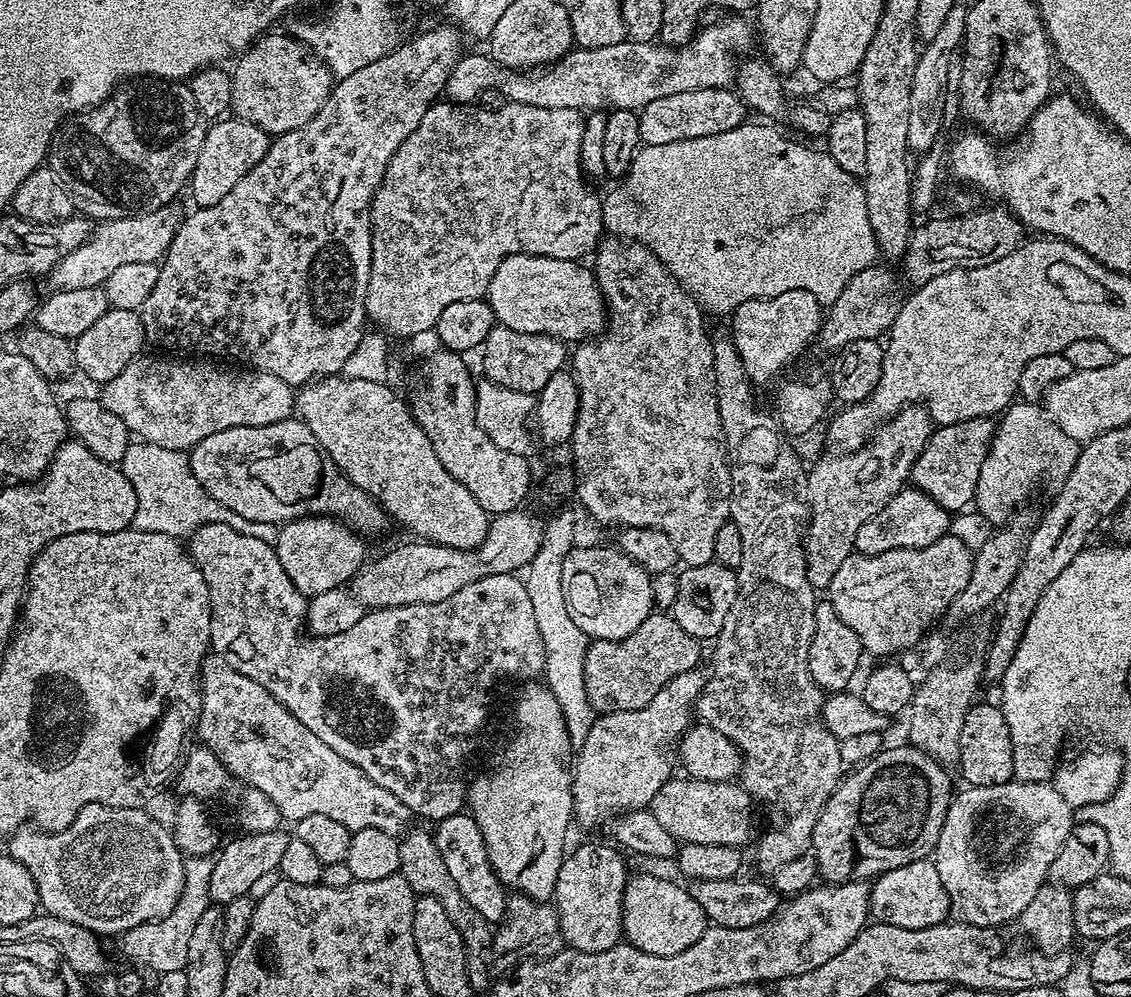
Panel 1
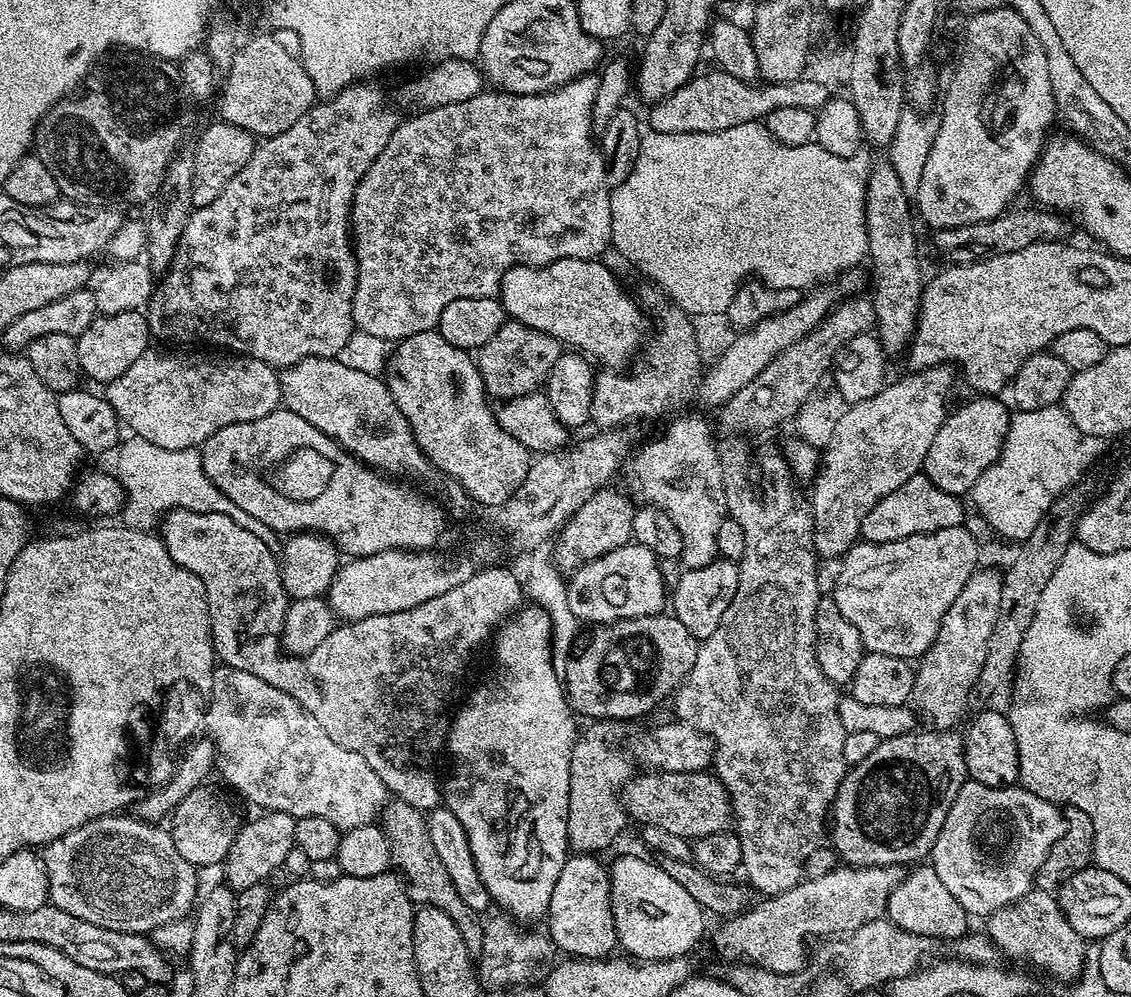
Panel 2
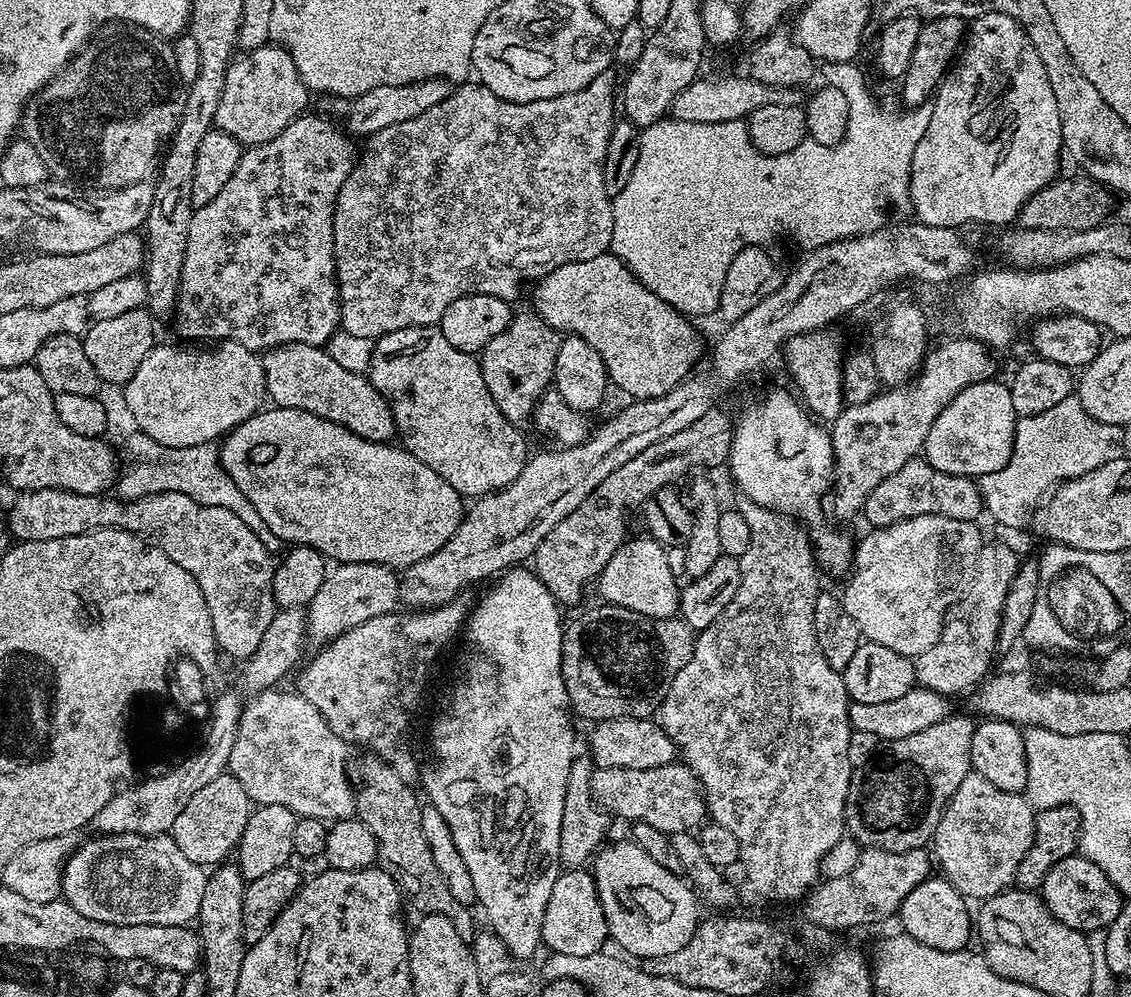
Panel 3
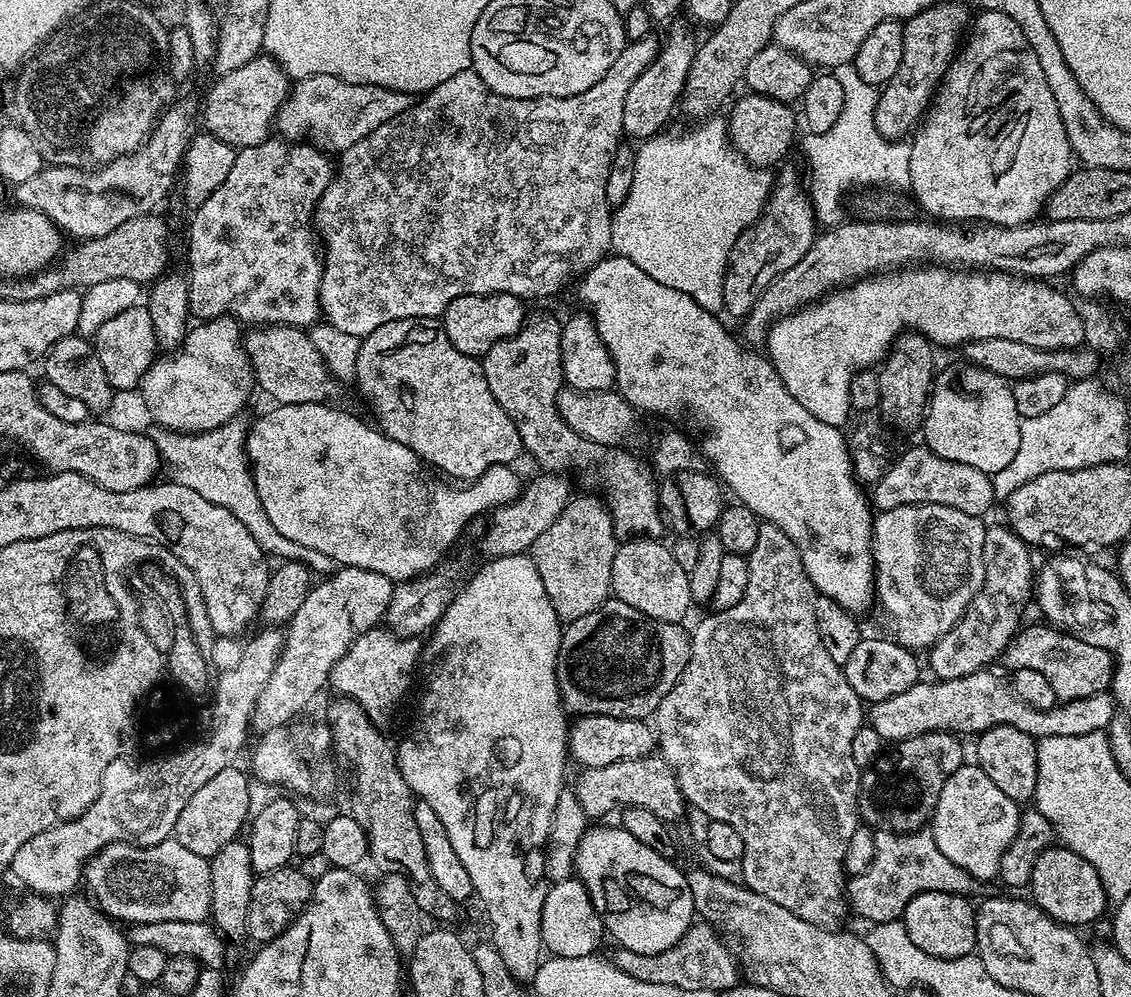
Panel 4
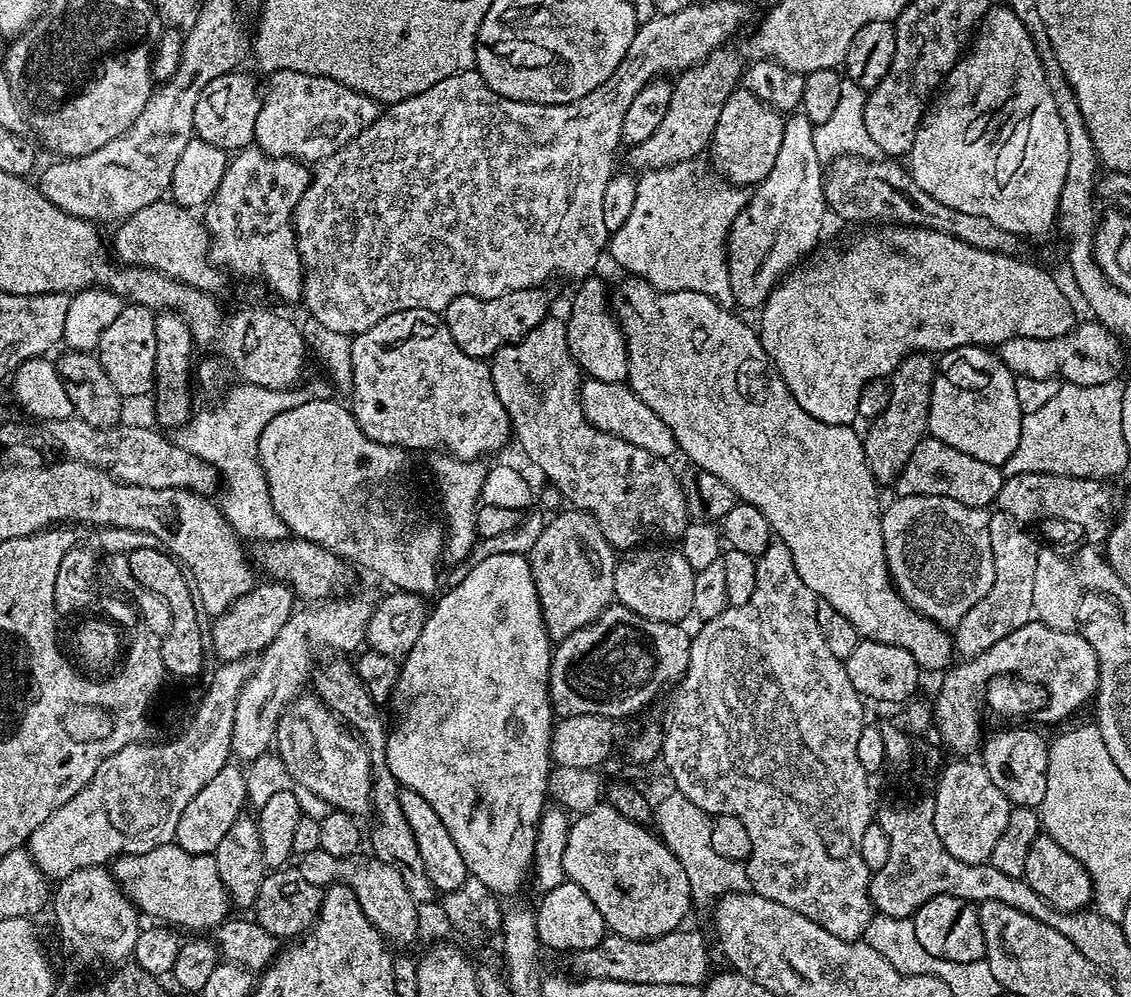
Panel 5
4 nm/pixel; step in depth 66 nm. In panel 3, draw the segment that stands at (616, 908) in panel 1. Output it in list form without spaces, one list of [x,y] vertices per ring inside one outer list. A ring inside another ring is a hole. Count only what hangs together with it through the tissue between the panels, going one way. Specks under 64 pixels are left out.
[[[570,868],[561,871],[560,877],[554,882],[554,890],[550,890],[550,902],[546,902],[546,918],[542,918],[542,944],[549,953],[557,952],[558,954],[574,954],[575,956],[585,956],[586,954],[594,954],[601,951],[605,947],[604,940],[609,939],[608,923],[606,922],[606,914],[602,910],[602,902],[598,898],[598,890],[596,889],[596,880],[592,876],[591,871],[584,868]]]

